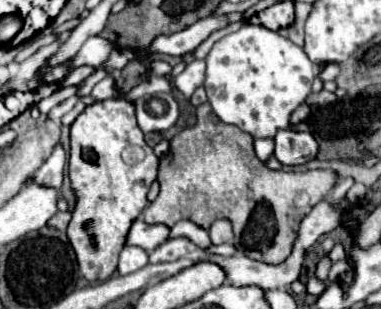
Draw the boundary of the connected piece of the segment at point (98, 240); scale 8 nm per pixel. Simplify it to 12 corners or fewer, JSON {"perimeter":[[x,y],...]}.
{"perimeter":[[123,95],[71,123],[67,237],[117,269],[159,159]]}

